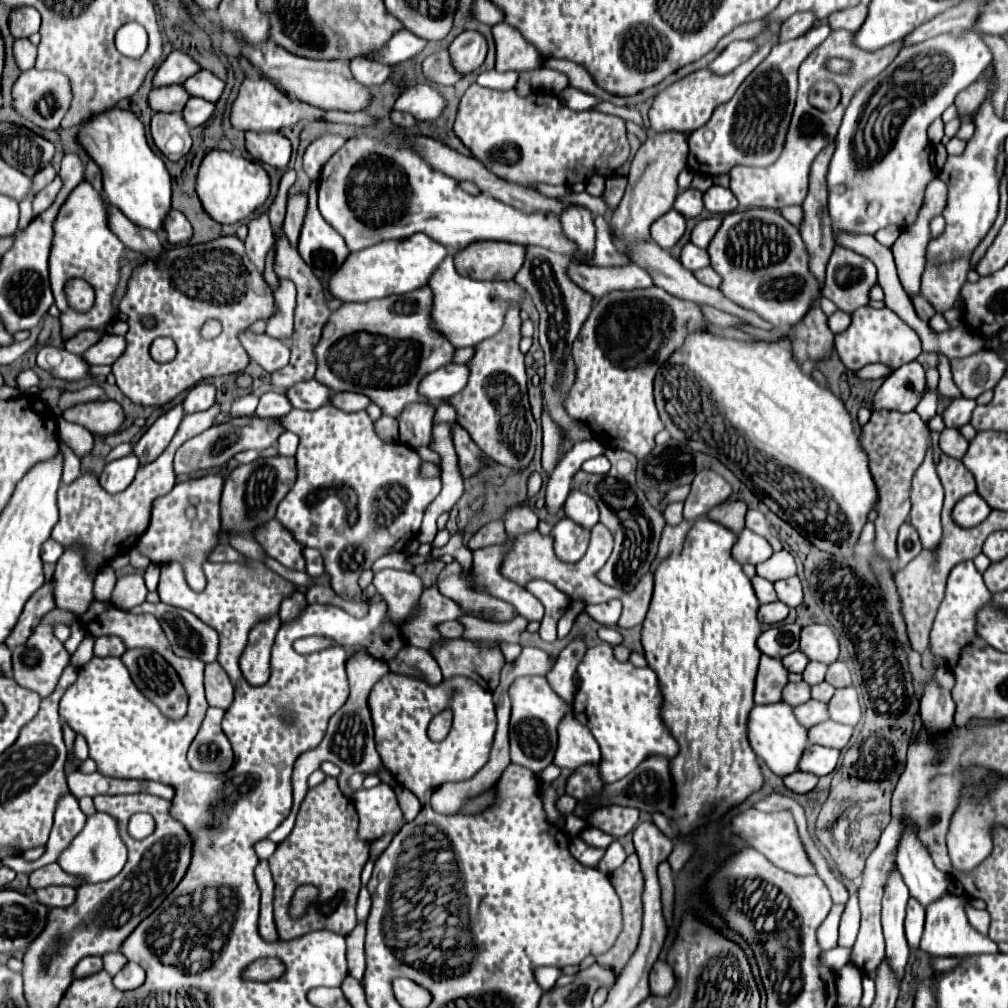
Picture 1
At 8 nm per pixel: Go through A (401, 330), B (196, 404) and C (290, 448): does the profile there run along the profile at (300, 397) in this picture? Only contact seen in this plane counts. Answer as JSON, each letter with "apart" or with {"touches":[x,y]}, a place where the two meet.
{"A":{"touches":[324,385]},"B":"apart","C":"apart"}

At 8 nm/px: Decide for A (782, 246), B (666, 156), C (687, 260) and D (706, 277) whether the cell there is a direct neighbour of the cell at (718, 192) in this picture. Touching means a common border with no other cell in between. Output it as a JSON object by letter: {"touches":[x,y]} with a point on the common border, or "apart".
{"A":{"touches":[730,212]},"B":"apart","C":"apart","D":"apart"}

